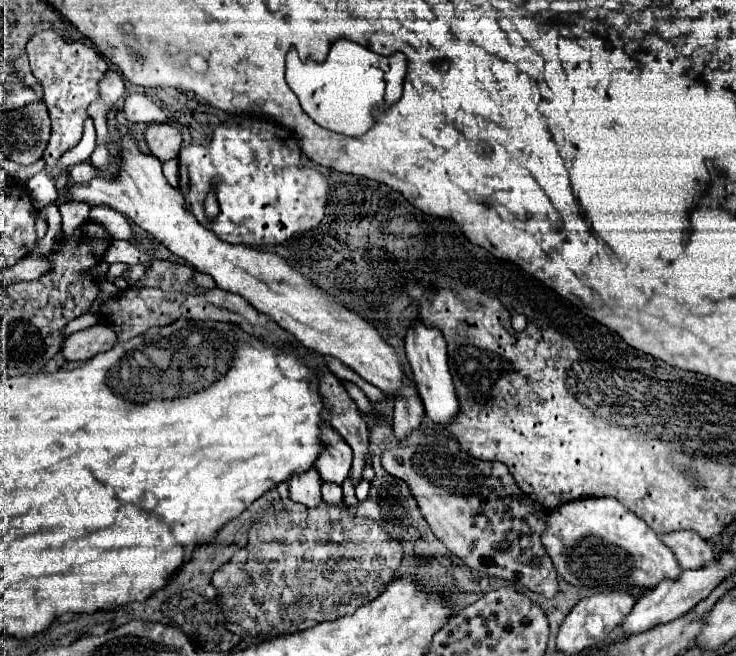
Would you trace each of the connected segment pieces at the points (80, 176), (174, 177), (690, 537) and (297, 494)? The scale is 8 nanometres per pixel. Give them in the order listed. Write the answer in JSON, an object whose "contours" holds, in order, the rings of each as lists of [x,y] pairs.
{"contours":[[[[81,162],[81,164],[77,164],[77,166],[73,166],[73,168],[69,170],[69,178],[71,178],[73,182],[87,182],[87,180],[91,180],[91,178],[95,178],[95,176],[97,176],[97,170],[91,168],[89,162]]],[[[169,160],[169,162],[165,162],[163,164],[163,174],[165,174],[165,178],[169,180],[169,184],[171,186],[179,186],[179,172],[177,172],[179,168],[177,168],[177,160]]],[[[673,532],[671,536],[661,536],[661,540],[673,550],[675,558],[679,560],[681,568],[685,570],[695,570],[703,568],[711,562],[715,562],[715,552],[713,546],[707,544],[701,536],[695,532]]],[[[311,468],[305,474],[291,476],[289,494],[293,502],[301,502],[307,508],[317,508],[321,504],[321,480],[315,468]]]]}

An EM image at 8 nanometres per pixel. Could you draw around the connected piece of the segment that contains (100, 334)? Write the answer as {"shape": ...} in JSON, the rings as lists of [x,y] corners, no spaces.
{"shape":[[[95,324],[67,336],[61,346],[61,354],[65,360],[87,360],[103,350],[109,350],[113,344],[117,344],[115,332],[111,332],[111,328],[105,328],[103,324]]]}

